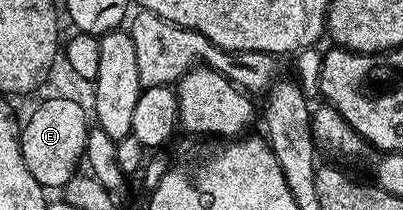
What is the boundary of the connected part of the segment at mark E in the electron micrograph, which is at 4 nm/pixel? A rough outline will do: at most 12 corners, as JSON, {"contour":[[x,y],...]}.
{"contour":[[46,99],[20,127],[42,188],[73,180],[91,124],[74,99]]}

